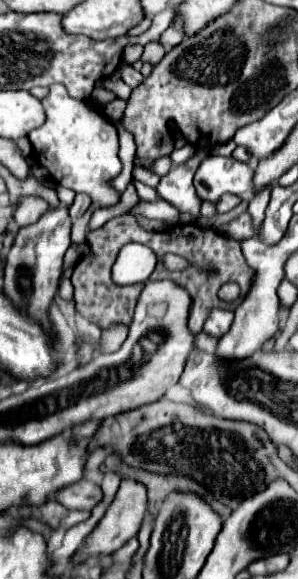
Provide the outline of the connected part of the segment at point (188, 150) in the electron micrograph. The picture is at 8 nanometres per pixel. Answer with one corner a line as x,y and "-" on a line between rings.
184,145
184,147
176,149
176,151
172,151
170,157
172,157
172,163
174,163
174,165
180,165
180,163
188,161
194,153
196,153
196,147
192,147
192,145

